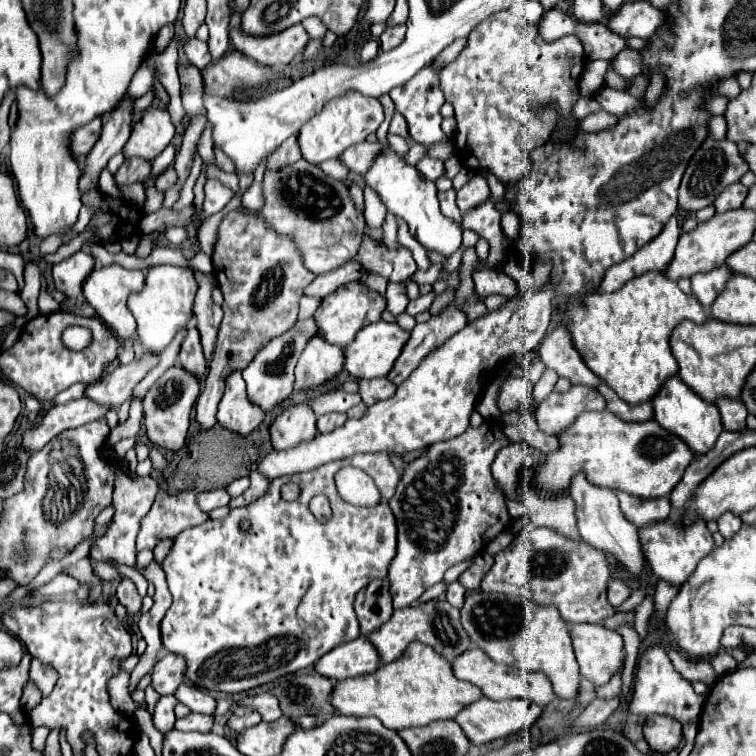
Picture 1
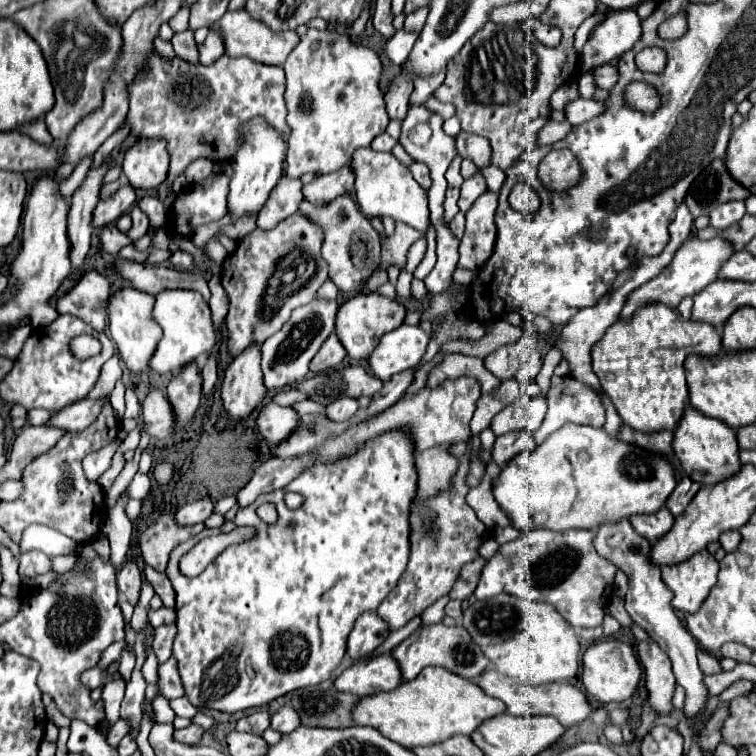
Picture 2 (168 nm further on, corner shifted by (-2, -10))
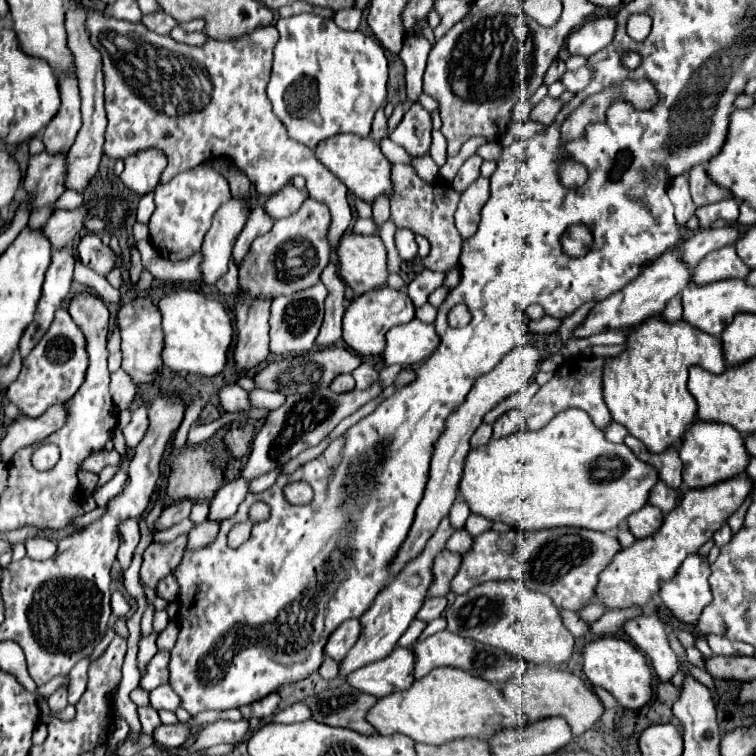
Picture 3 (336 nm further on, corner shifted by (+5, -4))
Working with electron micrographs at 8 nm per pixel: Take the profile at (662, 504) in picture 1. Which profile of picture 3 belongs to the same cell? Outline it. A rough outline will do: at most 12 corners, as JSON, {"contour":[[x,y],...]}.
{"contour":[[646,504],[628,516],[634,538],[642,540],[660,528],[664,514]]}

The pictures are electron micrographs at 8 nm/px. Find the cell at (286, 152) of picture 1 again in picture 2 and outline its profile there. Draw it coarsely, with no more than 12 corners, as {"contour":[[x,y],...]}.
{"contour":[[283,176],[257,228],[271,230],[299,210],[301,180]]}

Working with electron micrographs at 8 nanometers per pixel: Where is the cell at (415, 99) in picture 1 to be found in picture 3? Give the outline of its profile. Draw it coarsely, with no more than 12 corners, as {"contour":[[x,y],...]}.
{"contour":[[414,102],[390,140],[410,156],[430,154],[432,120]]}

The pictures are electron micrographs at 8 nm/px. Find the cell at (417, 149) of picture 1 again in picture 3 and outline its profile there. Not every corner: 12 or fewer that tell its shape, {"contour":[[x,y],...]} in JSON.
{"contour":[[392,166],[390,220],[428,238],[421,260],[447,273],[458,264],[460,196],[440,178],[426,184]]}

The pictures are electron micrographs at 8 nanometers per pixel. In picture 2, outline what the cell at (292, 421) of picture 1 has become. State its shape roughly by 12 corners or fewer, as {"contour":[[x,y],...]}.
{"contour":[[267,402],[255,424],[267,444],[283,442],[299,426],[291,406]]}

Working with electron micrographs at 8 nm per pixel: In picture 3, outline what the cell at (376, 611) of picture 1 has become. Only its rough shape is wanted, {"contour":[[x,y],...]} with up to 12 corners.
{"contour":[[346,620],[328,638],[326,656],[342,660],[360,636],[360,620]]}

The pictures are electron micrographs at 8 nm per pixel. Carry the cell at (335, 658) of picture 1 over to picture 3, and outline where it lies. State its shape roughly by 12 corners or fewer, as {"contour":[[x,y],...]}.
{"contour":[[396,646],[384,660],[344,680],[376,698],[414,682],[412,648]]}

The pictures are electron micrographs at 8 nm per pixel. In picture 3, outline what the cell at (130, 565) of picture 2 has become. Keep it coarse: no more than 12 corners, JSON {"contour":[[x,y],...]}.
{"contour":[[138,520],[120,526],[118,562],[122,572],[132,564],[140,542]]}

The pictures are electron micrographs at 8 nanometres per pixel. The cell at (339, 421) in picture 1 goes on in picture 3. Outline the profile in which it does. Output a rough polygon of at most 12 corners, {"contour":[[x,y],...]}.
{"contour":[[342,374],[330,386],[334,392],[352,392],[352,374]]}

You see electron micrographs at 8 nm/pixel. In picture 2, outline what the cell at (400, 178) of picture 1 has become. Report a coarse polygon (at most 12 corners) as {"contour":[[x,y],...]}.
{"contour":[[355,150],[357,204],[427,232],[427,192],[391,152]]}

